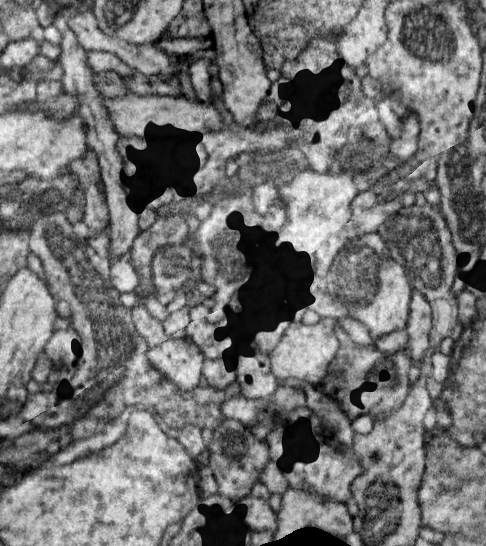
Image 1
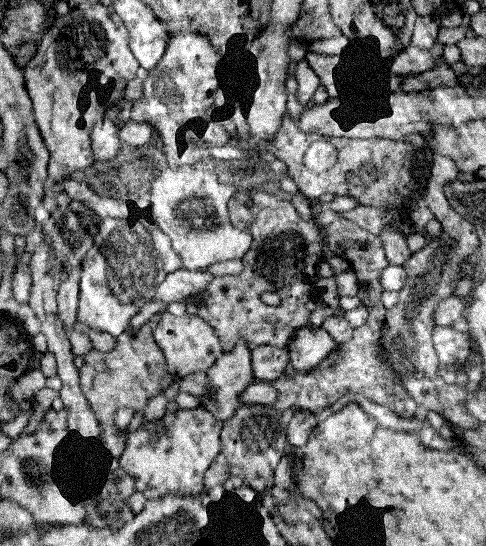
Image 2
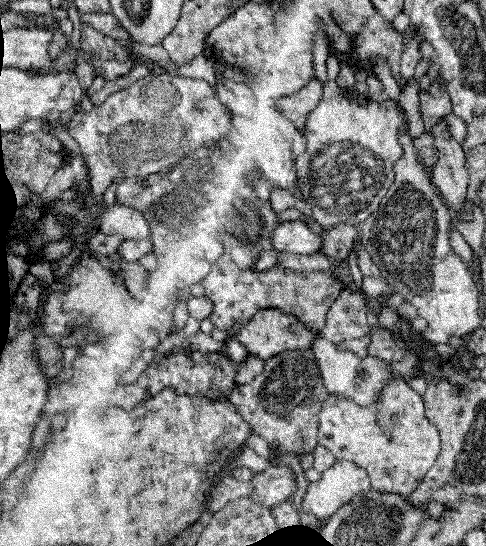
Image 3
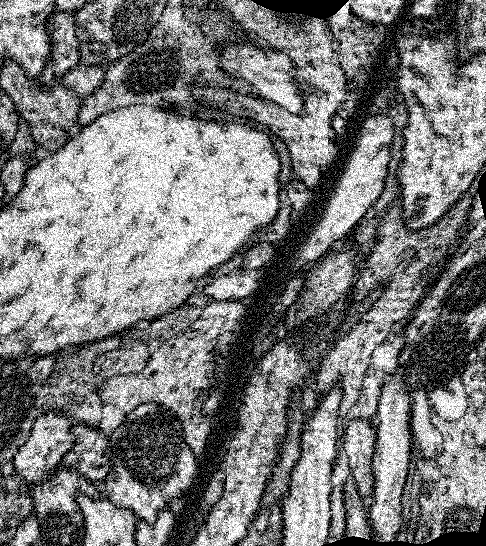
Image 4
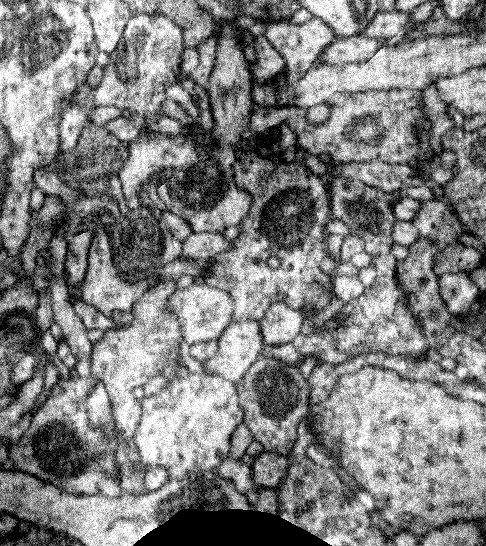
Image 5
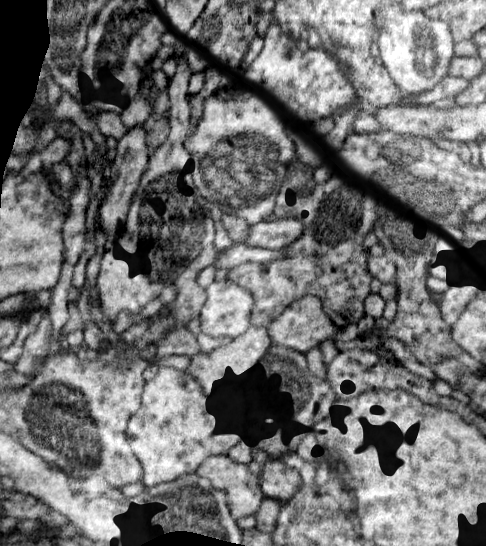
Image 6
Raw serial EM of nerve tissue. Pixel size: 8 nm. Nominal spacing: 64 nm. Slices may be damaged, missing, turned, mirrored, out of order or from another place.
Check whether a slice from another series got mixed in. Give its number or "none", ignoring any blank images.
4

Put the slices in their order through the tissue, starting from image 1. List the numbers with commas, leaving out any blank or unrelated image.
1, 2, 5, 6, 3

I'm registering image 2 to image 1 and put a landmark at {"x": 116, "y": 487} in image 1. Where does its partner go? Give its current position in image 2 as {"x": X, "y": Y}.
{"x": 374, "y": 472}

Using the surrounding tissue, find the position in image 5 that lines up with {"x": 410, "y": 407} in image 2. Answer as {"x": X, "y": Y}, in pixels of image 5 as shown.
{"x": 424, "y": 358}

